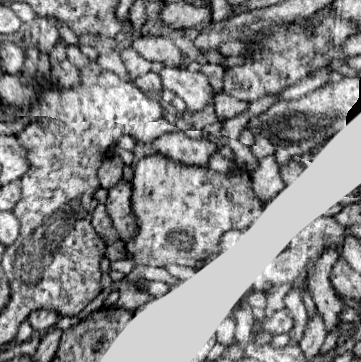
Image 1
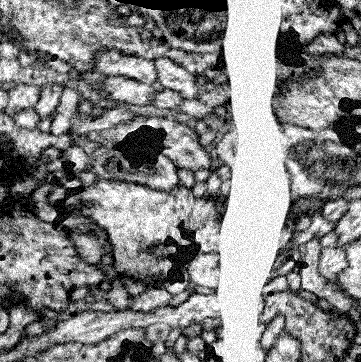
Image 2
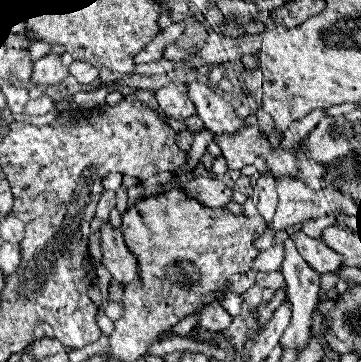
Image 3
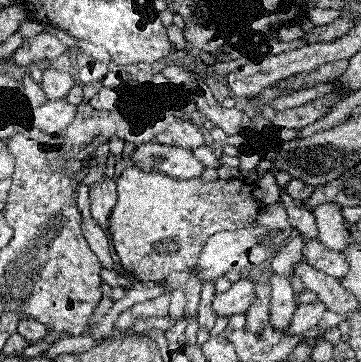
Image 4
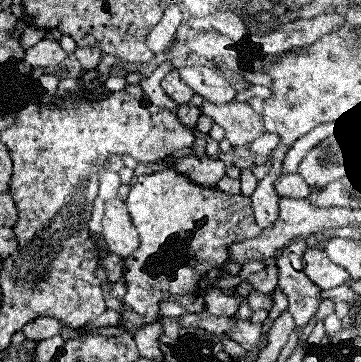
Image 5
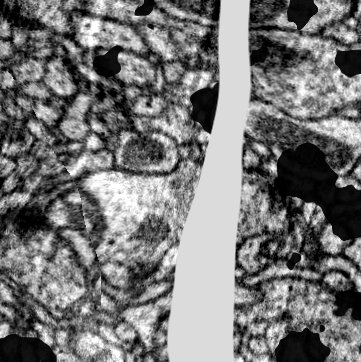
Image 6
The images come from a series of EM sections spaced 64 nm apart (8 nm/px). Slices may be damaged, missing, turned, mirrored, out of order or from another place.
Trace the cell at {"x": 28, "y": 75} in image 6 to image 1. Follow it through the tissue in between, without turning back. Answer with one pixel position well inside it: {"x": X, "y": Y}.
{"x": 11, "y": 57}

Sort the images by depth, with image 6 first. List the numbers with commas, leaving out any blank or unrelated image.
6, 2, 4, 1, 5, 3

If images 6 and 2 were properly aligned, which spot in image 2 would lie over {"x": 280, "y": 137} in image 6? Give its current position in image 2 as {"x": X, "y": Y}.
{"x": 300, "y": 154}

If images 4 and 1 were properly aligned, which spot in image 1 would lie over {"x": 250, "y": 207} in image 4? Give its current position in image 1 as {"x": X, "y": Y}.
{"x": 254, "y": 201}

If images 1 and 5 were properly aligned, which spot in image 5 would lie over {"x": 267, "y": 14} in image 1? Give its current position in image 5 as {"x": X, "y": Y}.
{"x": 311, "y": 48}

